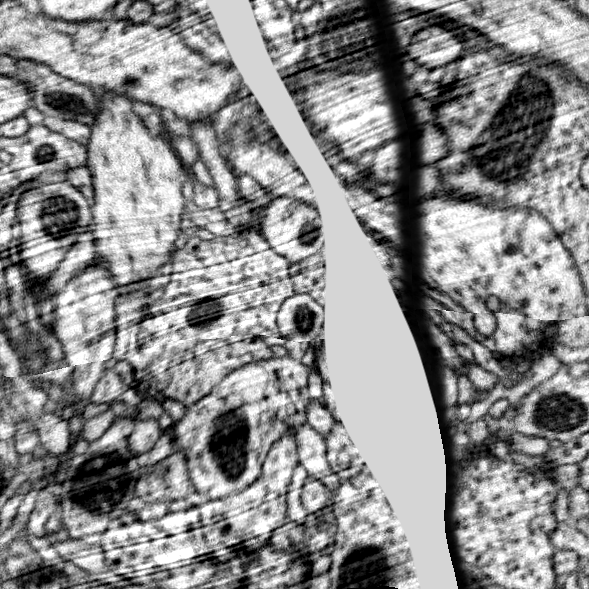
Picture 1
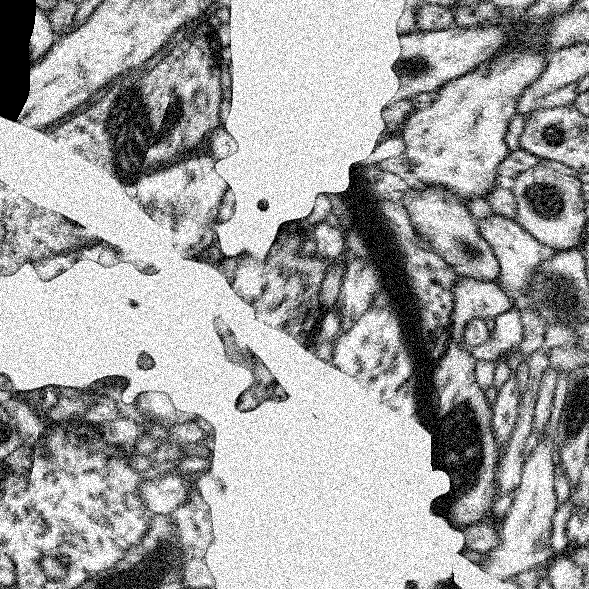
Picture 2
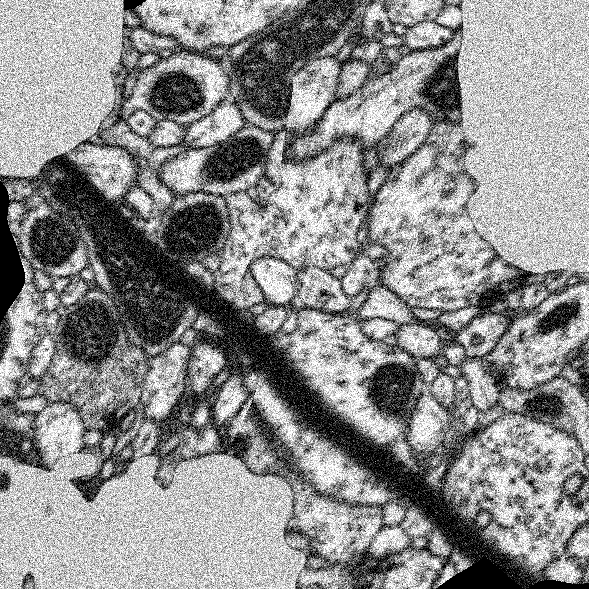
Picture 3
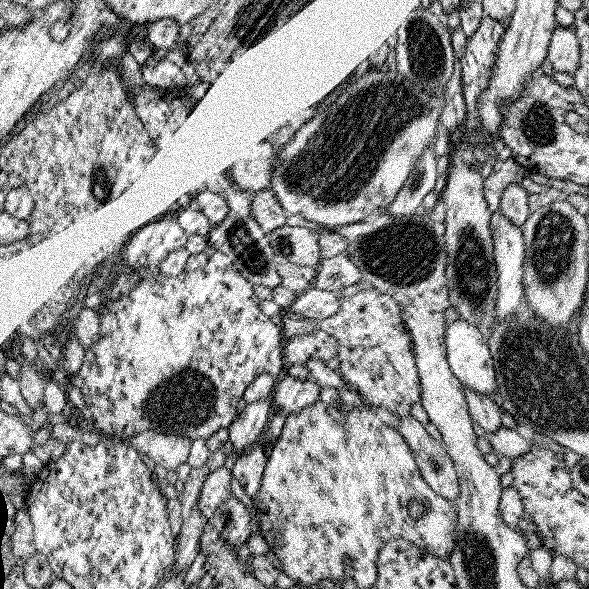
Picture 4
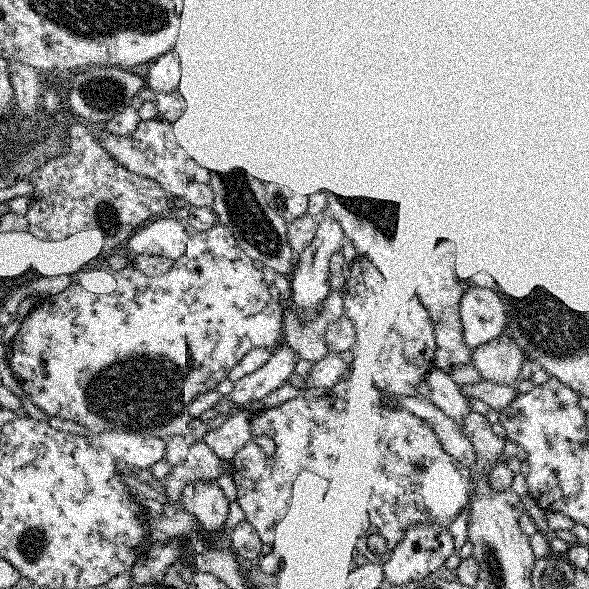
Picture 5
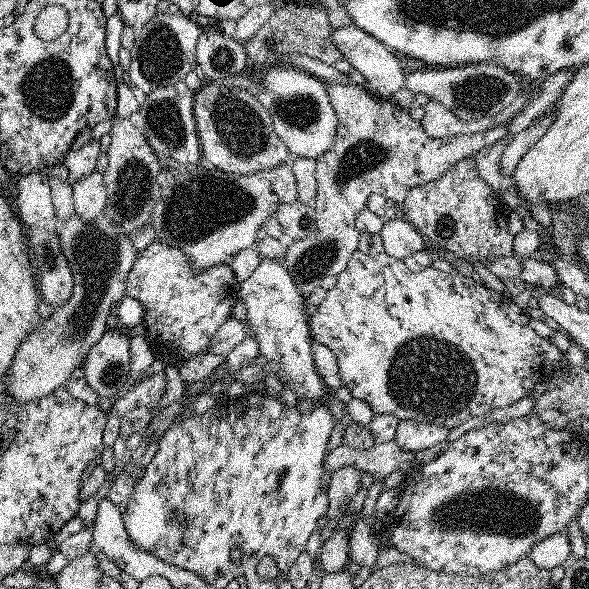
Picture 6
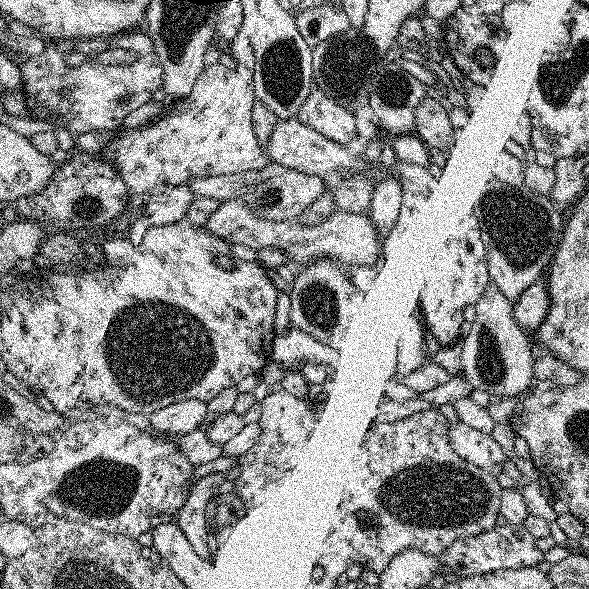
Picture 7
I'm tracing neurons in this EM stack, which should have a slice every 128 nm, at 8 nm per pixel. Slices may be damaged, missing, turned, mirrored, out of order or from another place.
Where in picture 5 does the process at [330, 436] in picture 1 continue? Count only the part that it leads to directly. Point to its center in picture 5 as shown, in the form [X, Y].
[255, 389]

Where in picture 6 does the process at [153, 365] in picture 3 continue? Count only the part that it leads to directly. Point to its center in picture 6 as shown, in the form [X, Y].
[297, 107]

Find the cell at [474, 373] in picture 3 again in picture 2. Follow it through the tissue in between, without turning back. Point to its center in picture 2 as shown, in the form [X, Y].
[166, 493]

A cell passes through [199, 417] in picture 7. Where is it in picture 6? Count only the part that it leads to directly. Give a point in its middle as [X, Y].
[416, 437]

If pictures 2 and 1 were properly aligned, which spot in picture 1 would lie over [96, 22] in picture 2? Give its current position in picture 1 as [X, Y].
[575, 10]

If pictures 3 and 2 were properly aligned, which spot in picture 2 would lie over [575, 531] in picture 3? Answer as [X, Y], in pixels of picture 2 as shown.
[17, 559]

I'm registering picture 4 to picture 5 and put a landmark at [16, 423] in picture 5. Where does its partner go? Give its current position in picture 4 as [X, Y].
[80, 448]

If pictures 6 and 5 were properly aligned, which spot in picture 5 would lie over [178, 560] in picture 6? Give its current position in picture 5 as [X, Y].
[418, 526]

